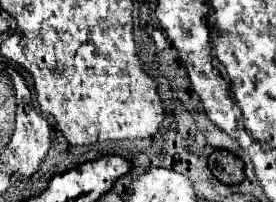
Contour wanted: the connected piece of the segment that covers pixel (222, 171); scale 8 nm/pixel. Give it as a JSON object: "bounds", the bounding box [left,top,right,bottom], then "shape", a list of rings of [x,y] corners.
{"bounds":[209,149,243,183],"shape":[[[215,149],[209,155],[209,169],[215,177],[219,177],[219,181],[225,183],[239,183],[243,179],[243,171],[241,165],[235,165],[235,155],[223,149]]]}

